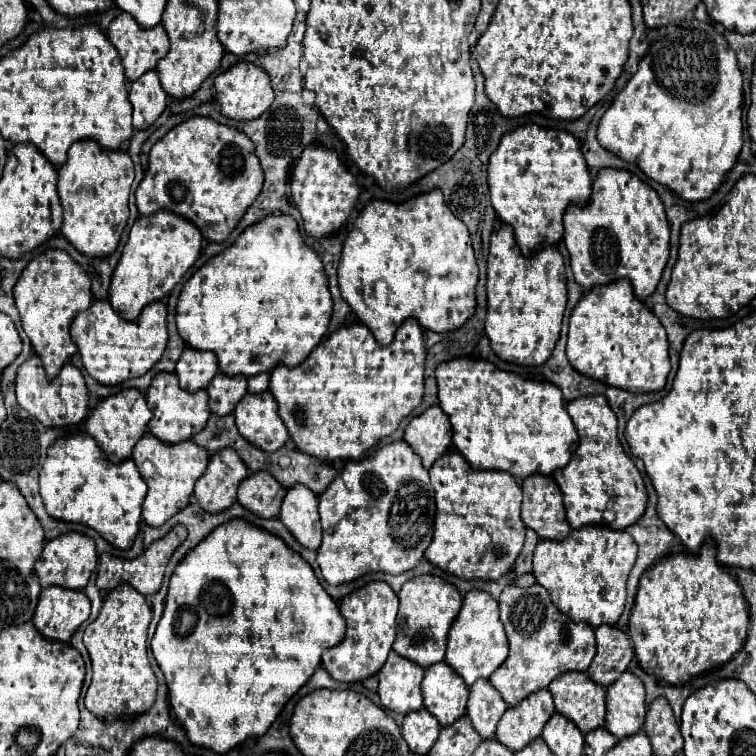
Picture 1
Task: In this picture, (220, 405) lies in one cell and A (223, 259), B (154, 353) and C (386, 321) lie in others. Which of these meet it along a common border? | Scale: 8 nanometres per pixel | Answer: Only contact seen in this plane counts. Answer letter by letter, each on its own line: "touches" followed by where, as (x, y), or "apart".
A: touches (232, 376)
B: apart
C: apart

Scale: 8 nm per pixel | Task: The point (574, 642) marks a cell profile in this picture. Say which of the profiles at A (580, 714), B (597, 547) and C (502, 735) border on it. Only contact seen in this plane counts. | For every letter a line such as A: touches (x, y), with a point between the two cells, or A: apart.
A: touches (564, 672)
B: touches (560, 609)
C: touches (528, 696)

